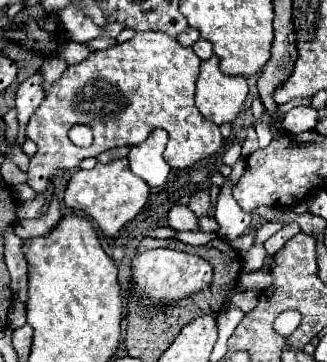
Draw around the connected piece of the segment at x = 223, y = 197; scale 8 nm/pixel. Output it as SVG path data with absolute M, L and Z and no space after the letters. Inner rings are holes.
M226 178L226 186L222 188L220 196L218 196L218 206L216 206L216 222L220 224L218 236L224 240L236 240L238 236L242 236L248 226L250 226L252 216L248 212L244 212L238 202L232 198L232 188L230 188L230 180Z

